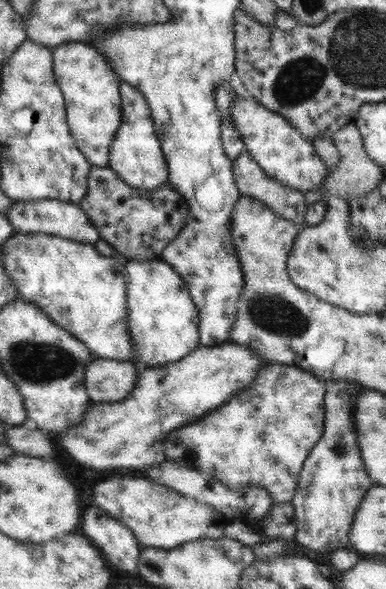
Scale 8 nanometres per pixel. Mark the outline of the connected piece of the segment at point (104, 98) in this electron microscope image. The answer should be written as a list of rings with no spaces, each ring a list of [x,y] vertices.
[[[68,42],[58,45],[52,50],[53,72],[63,93],[65,108],[67,109],[68,127],[76,142],[76,147],[93,166],[107,167],[109,147],[121,124],[122,107],[119,87],[122,81],[108,58],[104,57],[103,53],[100,53],[89,43]]]

